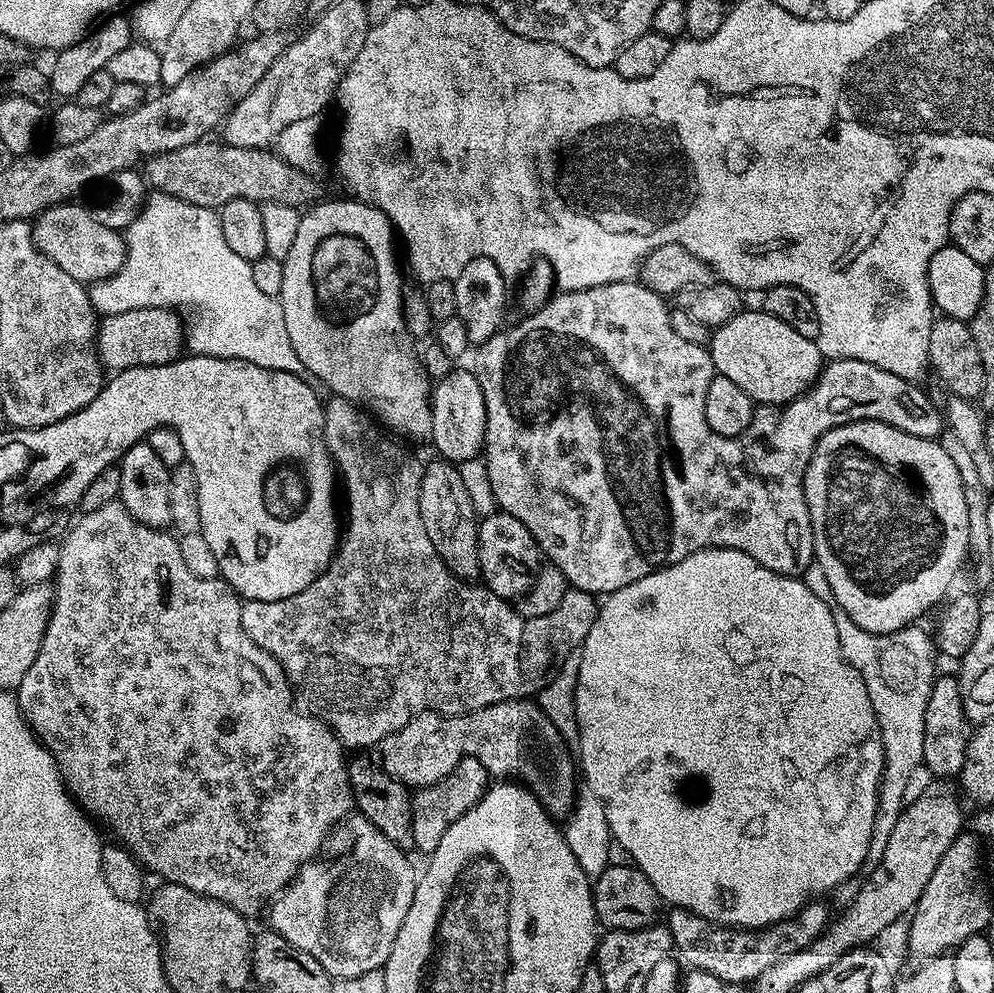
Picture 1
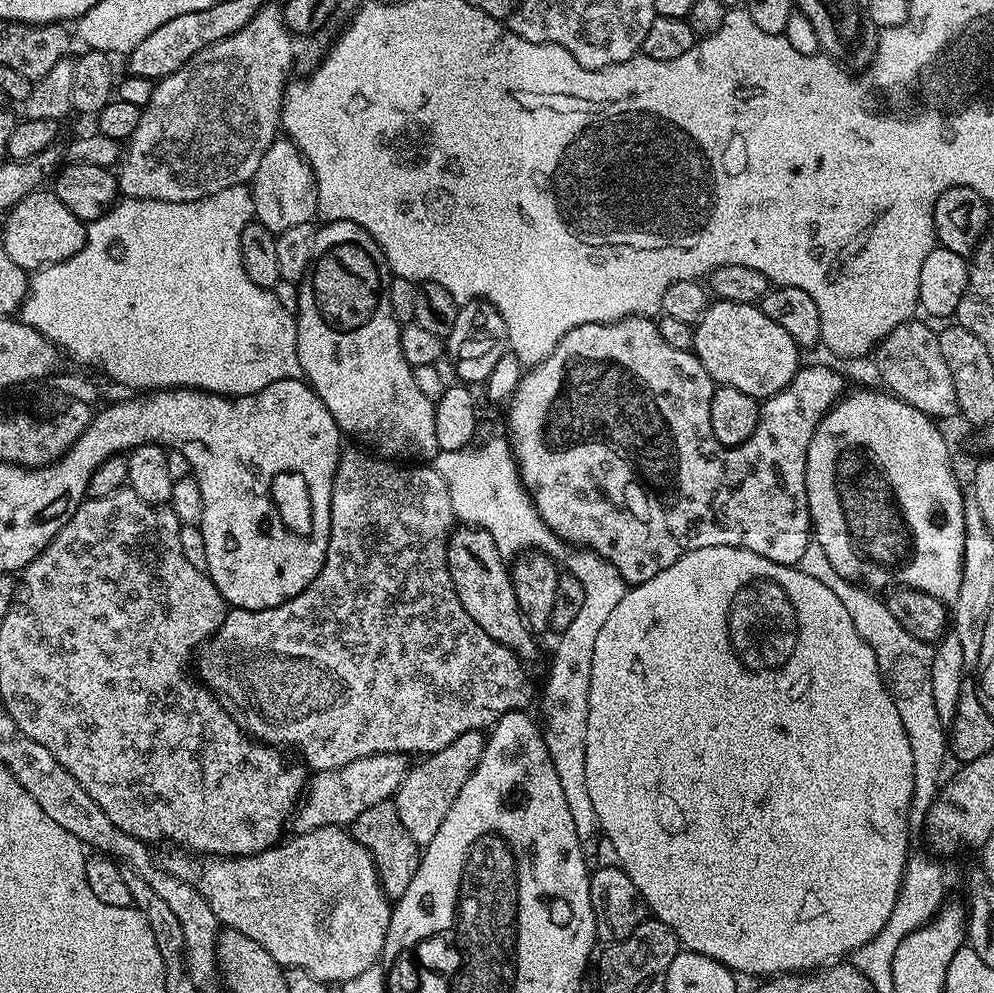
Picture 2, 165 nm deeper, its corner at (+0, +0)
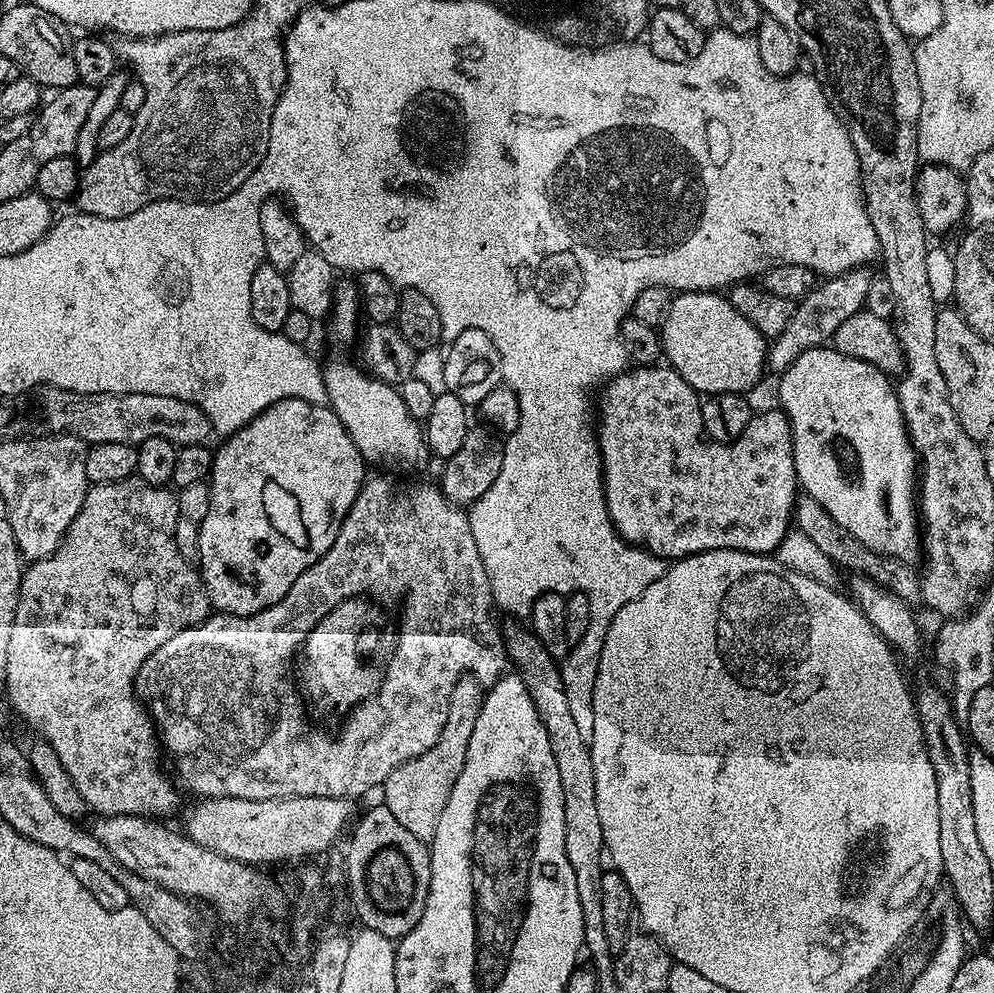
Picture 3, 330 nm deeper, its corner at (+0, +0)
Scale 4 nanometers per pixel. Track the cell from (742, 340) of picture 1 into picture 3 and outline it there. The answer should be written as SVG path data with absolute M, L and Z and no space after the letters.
M712 290L673 295L659 335L663 359L697 394L744 394L766 373L769 341L753 324L746 322L738 310L734 310L727 295Z

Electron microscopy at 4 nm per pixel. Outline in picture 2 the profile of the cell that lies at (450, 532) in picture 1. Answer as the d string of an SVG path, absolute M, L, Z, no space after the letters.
M460 526L448 537L448 569L450 578L454 582L454 590L458 594L458 602L462 602L462 610L494 638L502 646L506 646L515 654L521 662L529 662L539 654L540 648L536 645L537 637L534 635L528 623L524 620L522 610L518 606L518 598L514 598L514 586L512 585L512 574L509 565L506 563L506 557L494 546L494 538L486 534L486 530L473 528L471 526Z

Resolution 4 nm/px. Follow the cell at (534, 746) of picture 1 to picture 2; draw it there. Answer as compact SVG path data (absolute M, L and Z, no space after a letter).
M387 752L360 758L346 766L336 768L333 772L315 773L294 813L295 831L309 832L331 824L352 825L358 818L358 814L362 814L362 810L395 797L406 778L409 767L410 760L405 753Z

